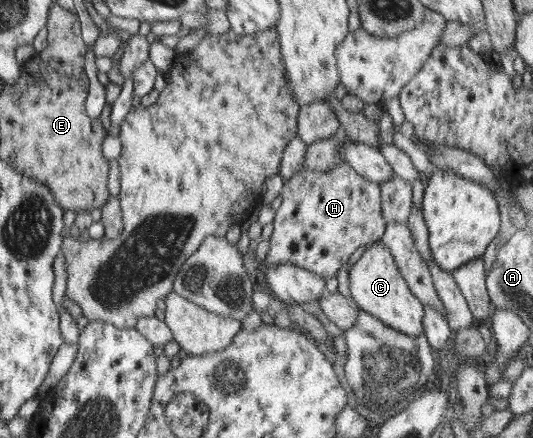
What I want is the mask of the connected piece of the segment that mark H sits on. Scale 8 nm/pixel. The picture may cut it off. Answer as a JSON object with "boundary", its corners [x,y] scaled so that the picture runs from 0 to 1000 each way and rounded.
{"boundary":[[[636,374],[610,393],[574,390],[567,384],[531,418],[525,443],[529,457],[516,479],[497,612],[522,600],[548,600],[608,639],[623,635],[664,571],[685,557],[705,555],[720,530],[709,418],[683,409],[651,377]]]}

